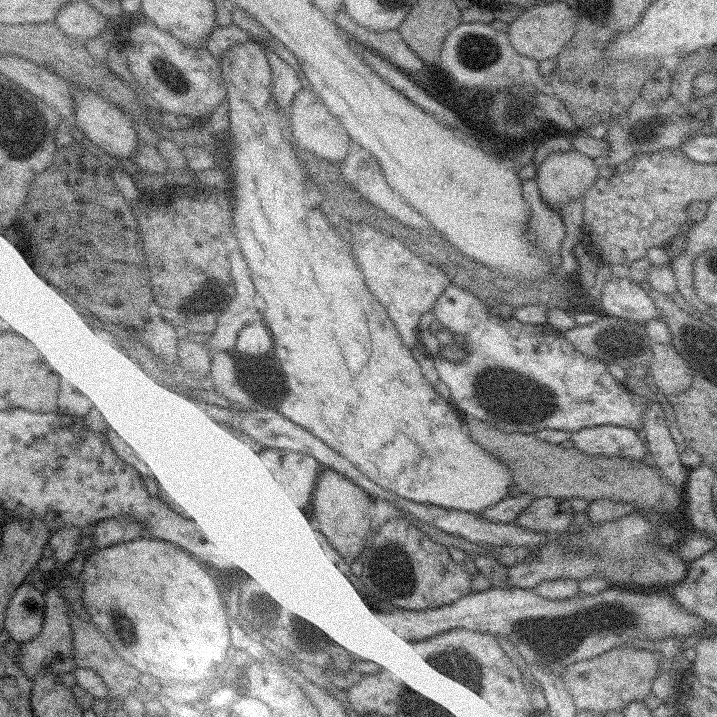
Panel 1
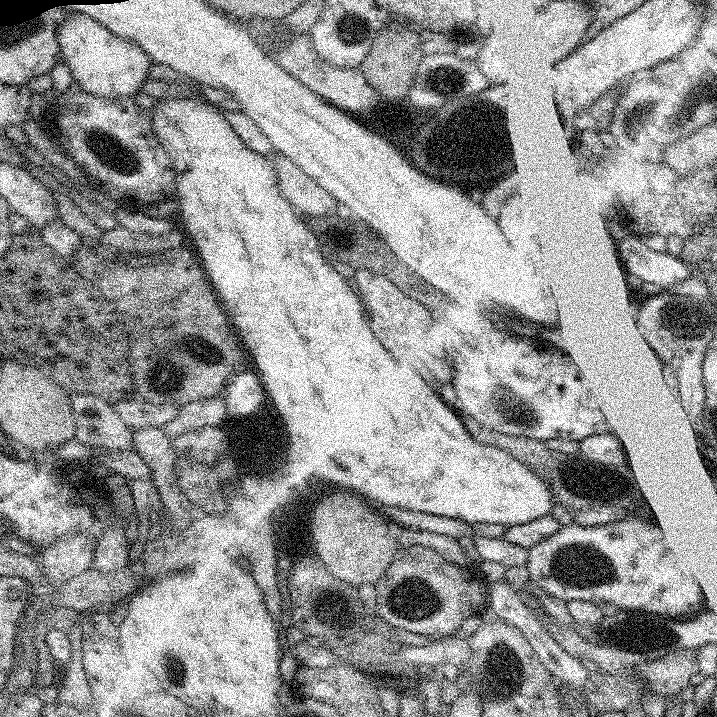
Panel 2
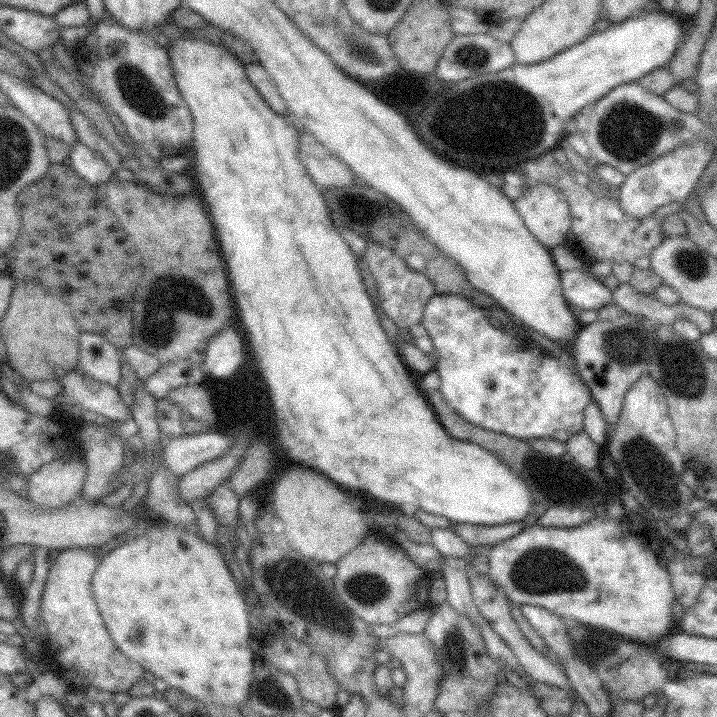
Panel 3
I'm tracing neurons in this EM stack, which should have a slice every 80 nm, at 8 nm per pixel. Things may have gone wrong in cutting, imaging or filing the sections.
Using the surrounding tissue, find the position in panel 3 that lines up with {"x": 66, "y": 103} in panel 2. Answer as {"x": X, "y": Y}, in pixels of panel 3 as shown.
{"x": 102, "y": 42}

